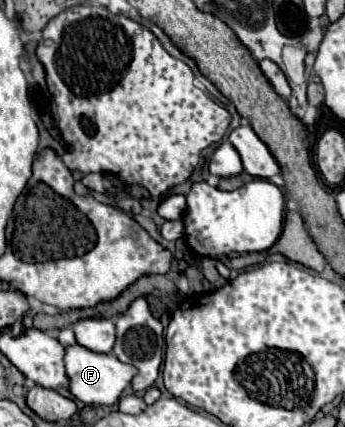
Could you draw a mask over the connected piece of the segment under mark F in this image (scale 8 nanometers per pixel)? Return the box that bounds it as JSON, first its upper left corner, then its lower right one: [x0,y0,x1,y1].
[65,343,137,405]

